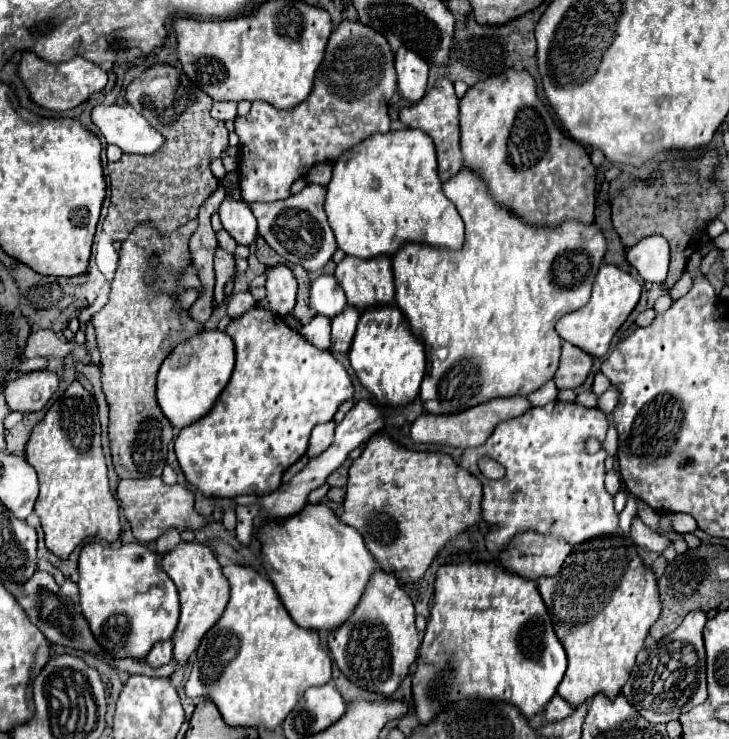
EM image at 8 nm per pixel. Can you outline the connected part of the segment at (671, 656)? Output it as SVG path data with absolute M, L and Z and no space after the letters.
M692 611L676 631L638 653L622 695L646 721L668 723L706 701L706 651L702 639L706 621L706 613Z

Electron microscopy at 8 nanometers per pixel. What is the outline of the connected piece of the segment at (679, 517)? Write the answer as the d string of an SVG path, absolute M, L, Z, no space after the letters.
M672 513L670 515L670 521L672 521L672 527L678 531L678 533L692 533L698 525L694 521L694 517L690 515L682 515L682 513Z

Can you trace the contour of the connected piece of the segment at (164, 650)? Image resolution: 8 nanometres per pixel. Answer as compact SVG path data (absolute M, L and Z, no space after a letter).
M168 639L168 641L156 643L156 645L152 647L152 651L150 651L148 657L146 657L146 663L148 663L150 667L162 667L162 665L170 663L172 659L174 659L174 653L172 653L172 641Z

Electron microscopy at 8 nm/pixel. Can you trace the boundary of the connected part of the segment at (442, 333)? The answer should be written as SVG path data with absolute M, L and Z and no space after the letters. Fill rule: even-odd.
M462 169L458 175L454 175L450 181L444 183L444 193L446 197L458 207L460 217L466 223L466 241L462 251L448 251L448 249L436 249L430 245L404 245L400 247L400 251L394 255L392 259L392 267L394 267L394 287L396 287L396 303L400 307L400 311L406 315L412 333L426 345L426 349L430 351L430 363L428 363L428 373L422 381L420 387L420 399L424 403L424 409L428 413L460 413L466 411L474 405L486 403L490 399L498 399L498 397L514 397L514 395L530 395L534 391L538 391L546 381L550 381L558 369L558 357L560 357L560 347L562 347L562 339L558 337L554 325L560 317L564 317L566 313L572 313L580 307L584 307L590 299L592 293L592 283L596 277L596 271L602 263L604 251L606 251L606 243L604 243L604 235L596 225L582 225L576 221L566 221L562 223L558 229L538 229L538 227L530 227L530 225L522 225L522 221L514 215L510 215L510 211L502 205L496 205L496 201L492 201L492 197L486 191L486 185L476 177L476 173ZM438 349L446 349L446 357L440 359L436 357Z

